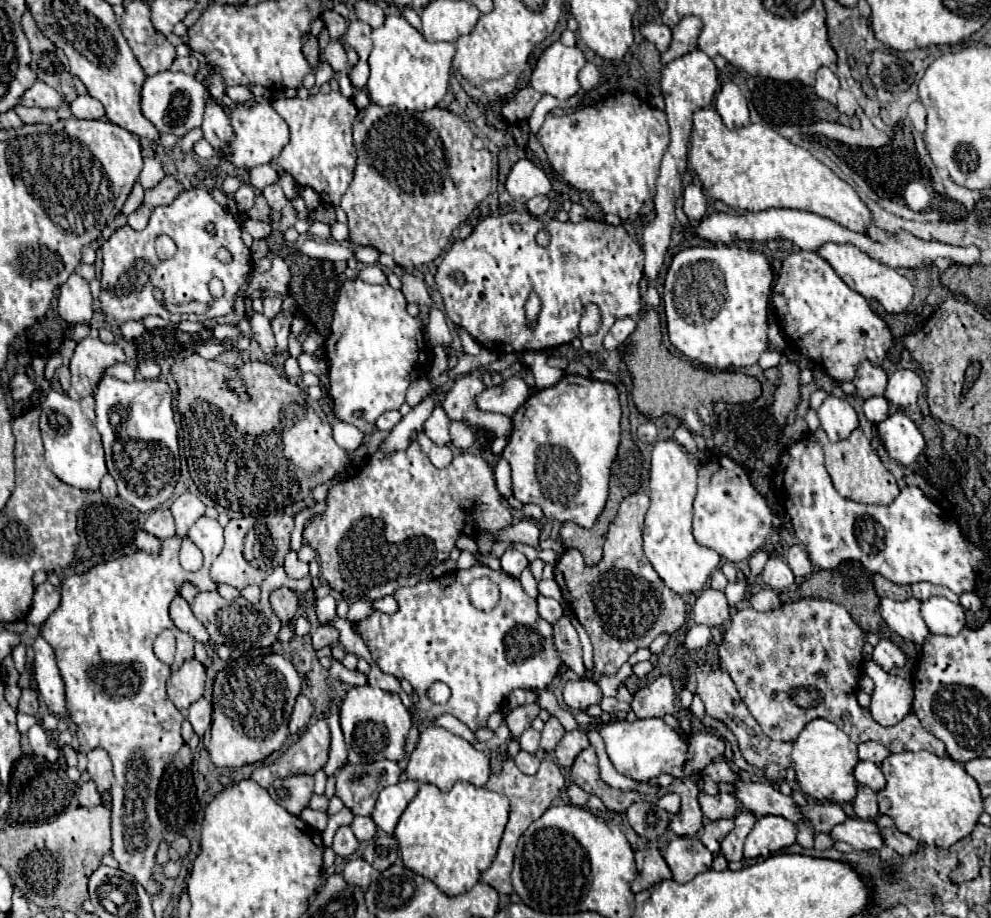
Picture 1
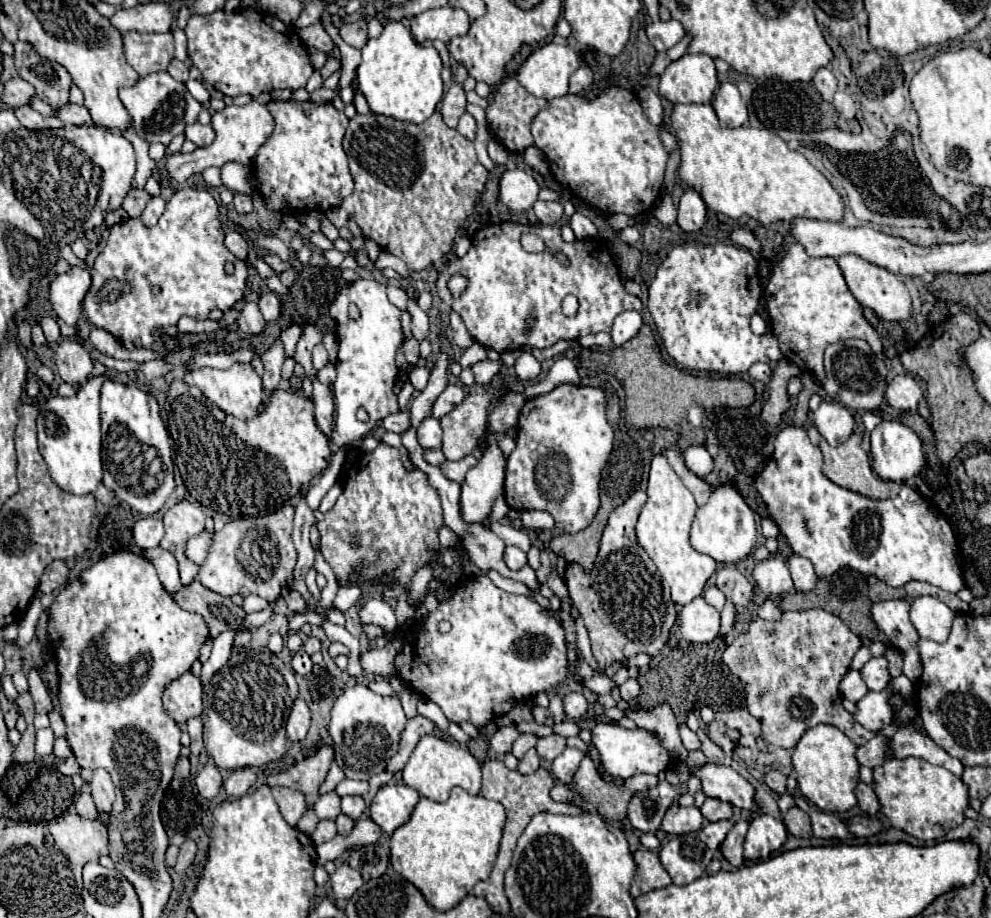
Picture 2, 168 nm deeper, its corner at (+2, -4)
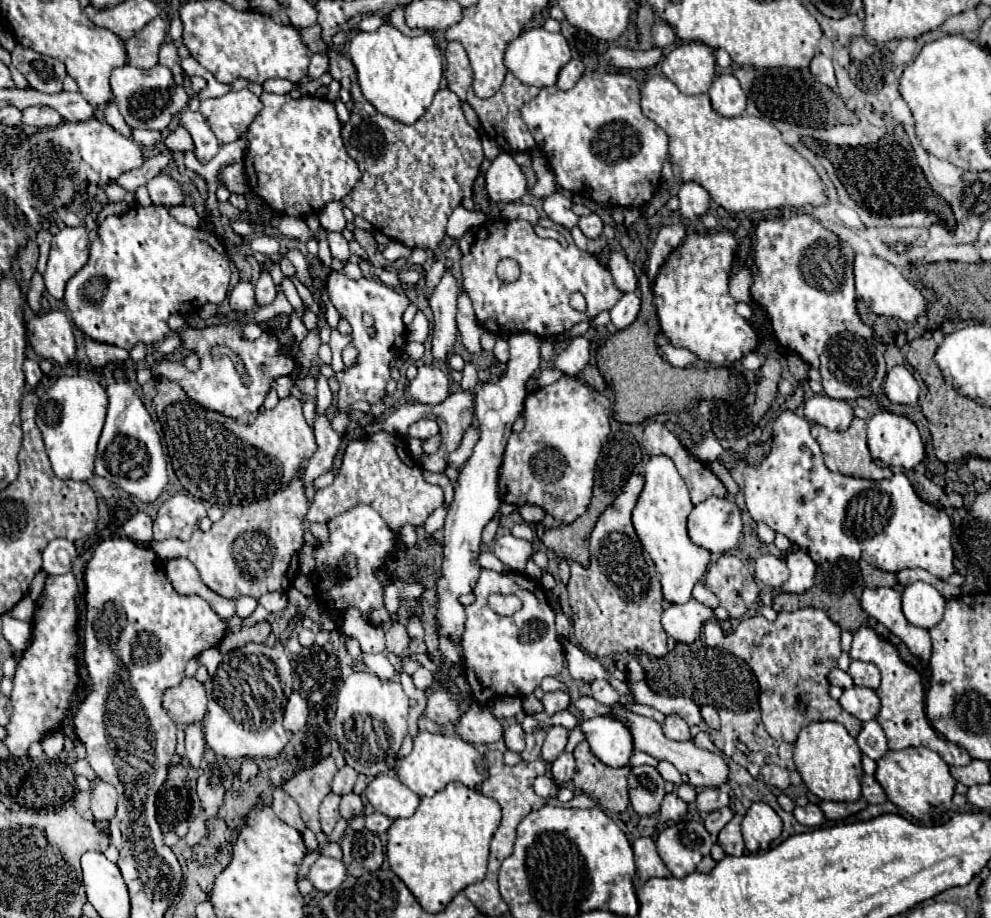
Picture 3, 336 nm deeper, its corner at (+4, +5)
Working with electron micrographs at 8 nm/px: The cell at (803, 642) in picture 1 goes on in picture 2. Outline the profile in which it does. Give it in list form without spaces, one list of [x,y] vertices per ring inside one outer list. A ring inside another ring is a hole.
[[[807,609],[807,611],[785,611],[779,621],[751,621],[749,629],[737,635],[723,651],[723,663],[729,671],[739,677],[749,713],[761,723],[763,739],[775,747],[793,749],[801,735],[815,727],[817,723],[827,723],[841,729],[853,745],[865,745],[877,733],[865,729],[855,721],[851,713],[843,709],[843,697],[839,693],[839,683],[847,675],[853,655],[861,649],[861,637],[857,637],[837,615],[825,609]]]

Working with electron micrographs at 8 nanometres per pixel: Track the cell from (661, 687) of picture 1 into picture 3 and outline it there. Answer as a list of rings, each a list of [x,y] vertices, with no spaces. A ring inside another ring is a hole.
[[[675,714],[667,716],[661,726],[663,726],[665,736],[671,738],[671,740],[677,740],[677,742],[691,742],[693,740],[691,734],[689,734],[689,724]]]

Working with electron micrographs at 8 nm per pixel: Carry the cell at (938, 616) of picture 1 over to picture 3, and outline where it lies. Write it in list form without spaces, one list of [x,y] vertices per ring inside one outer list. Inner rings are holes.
[[[915,582],[903,590],[903,614],[909,624],[919,628],[933,628],[941,622],[945,598],[925,582]]]

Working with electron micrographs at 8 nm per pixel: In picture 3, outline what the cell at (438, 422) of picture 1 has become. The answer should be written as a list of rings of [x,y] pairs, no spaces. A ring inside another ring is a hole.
[[[419,420],[419,422],[411,424],[409,430],[407,430],[407,436],[419,438],[419,440],[427,440],[427,438],[431,438],[435,434],[439,434],[439,426],[433,420]]]

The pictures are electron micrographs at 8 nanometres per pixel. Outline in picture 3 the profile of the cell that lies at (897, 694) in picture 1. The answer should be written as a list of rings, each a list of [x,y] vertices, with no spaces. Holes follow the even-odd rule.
[[[853,686],[849,690],[843,690],[841,698],[837,700],[841,704],[841,708],[849,714],[853,714],[859,720],[873,720],[881,708],[879,696],[875,694],[875,690],[871,688],[863,688],[863,686]]]

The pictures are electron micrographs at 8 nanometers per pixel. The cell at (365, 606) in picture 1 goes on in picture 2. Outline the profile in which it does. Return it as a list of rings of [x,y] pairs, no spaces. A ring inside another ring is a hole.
[[[369,599],[361,605],[359,609],[359,619],[361,625],[377,625],[381,627],[385,633],[395,631],[397,623],[395,623],[395,613],[391,609],[391,605],[383,599]]]

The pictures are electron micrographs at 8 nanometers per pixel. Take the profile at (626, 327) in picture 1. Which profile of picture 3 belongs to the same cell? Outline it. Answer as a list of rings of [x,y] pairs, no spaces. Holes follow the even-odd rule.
[[[625,292],[621,296],[621,300],[611,308],[611,322],[617,326],[617,330],[623,330],[633,324],[639,314],[639,304],[641,300],[635,292]]]

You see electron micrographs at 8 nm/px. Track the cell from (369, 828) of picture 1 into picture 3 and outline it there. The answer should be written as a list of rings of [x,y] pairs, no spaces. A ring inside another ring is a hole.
[[[373,812],[371,816],[367,816],[367,828],[375,834],[383,834],[387,832],[387,828],[391,826],[393,820],[389,820],[385,814],[379,814],[379,812]]]

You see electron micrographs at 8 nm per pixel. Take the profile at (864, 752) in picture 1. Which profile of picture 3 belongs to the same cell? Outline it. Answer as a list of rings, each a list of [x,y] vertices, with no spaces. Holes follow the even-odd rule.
[[[867,720],[863,722],[859,734],[857,734],[857,744],[861,748],[861,752],[873,760],[879,760],[881,756],[887,754],[887,738],[883,728],[875,722],[875,720]]]

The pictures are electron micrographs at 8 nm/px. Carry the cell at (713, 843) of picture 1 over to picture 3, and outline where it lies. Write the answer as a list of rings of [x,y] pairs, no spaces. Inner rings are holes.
[[[719,808],[715,812],[709,812],[707,818],[705,818],[705,828],[709,830],[709,834],[717,836],[721,832],[721,828],[733,818],[733,810],[731,808]]]

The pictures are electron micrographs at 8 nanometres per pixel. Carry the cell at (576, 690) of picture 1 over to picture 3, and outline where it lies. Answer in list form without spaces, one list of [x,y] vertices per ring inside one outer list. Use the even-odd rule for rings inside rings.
[[[547,692],[543,698],[541,698],[541,704],[543,704],[543,710],[545,714],[555,714],[555,712],[561,712],[561,710],[567,710],[567,706],[571,704],[571,696],[567,692]]]

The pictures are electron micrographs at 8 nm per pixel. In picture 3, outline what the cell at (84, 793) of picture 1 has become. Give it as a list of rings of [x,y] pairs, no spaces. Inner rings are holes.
[[[81,790],[75,792],[75,810],[81,816],[85,816],[87,820],[93,820],[93,814],[91,814],[91,808],[89,808],[89,800],[91,800],[89,792],[81,792]]]

